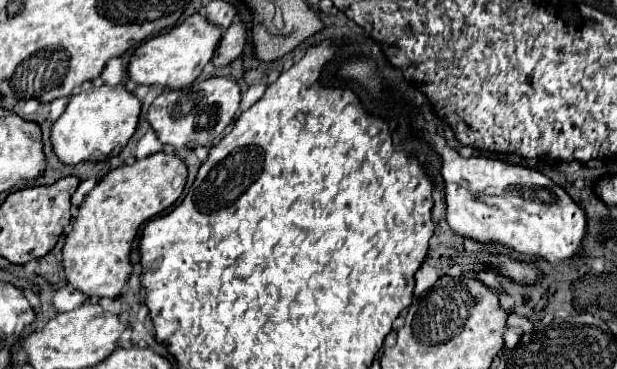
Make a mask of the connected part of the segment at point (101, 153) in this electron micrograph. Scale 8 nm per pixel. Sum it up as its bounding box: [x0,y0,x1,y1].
[51,85,141,165]

